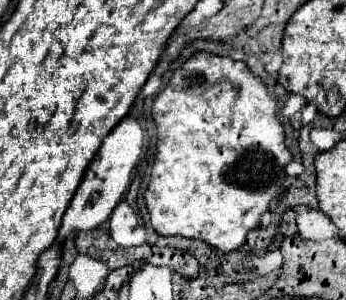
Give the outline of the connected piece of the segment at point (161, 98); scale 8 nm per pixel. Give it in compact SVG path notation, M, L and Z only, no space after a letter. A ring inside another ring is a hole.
M198 51L174 71L170 83L152 103L158 141L144 201L150 213L150 223L158 235L202 239L224 253L246 243L248 231L260 223L260 217L268 211L272 199L280 195L284 165L292 161L276 109L278 101L268 95L260 77L256 77L242 61Z

